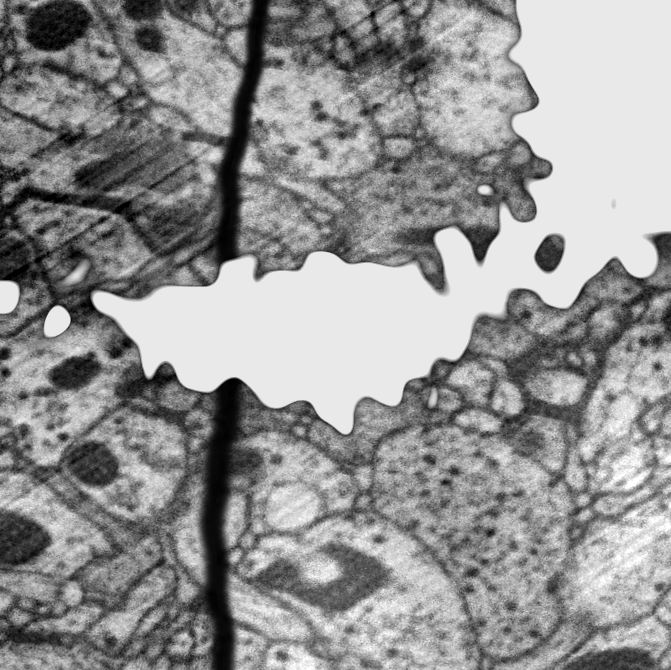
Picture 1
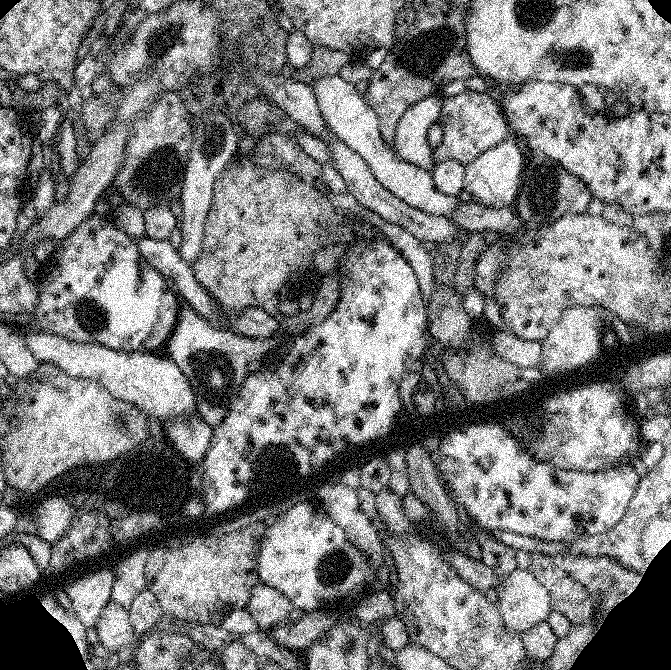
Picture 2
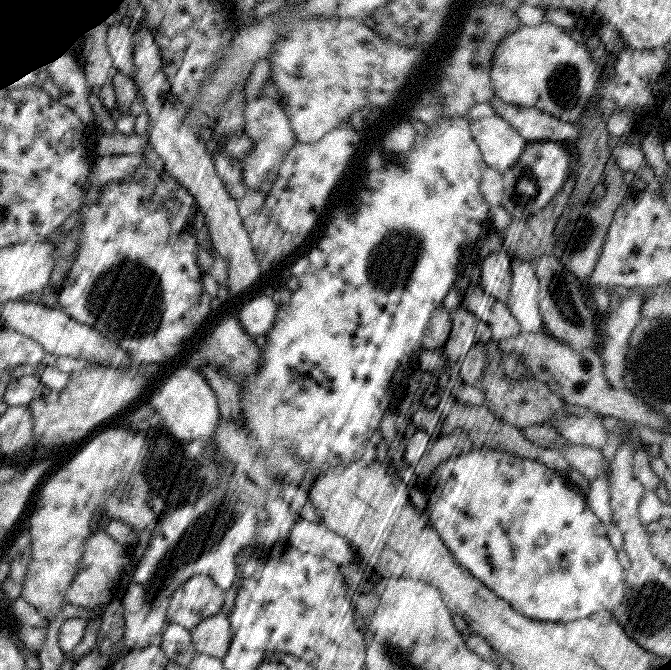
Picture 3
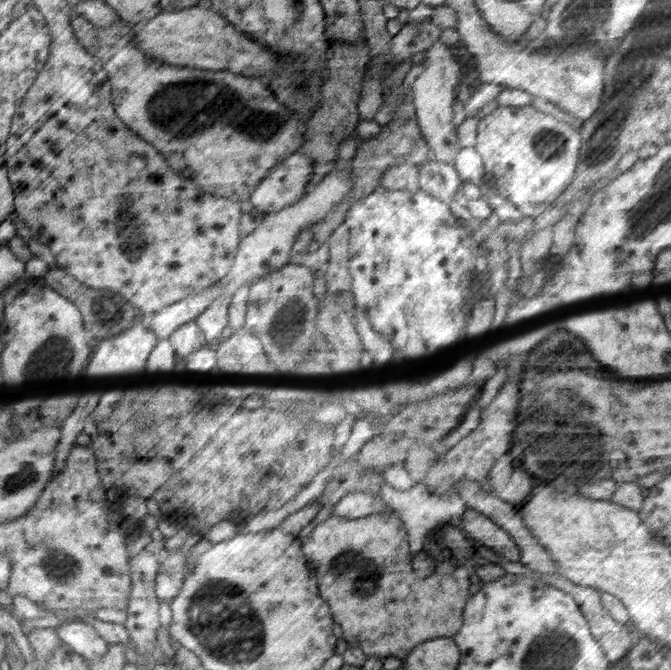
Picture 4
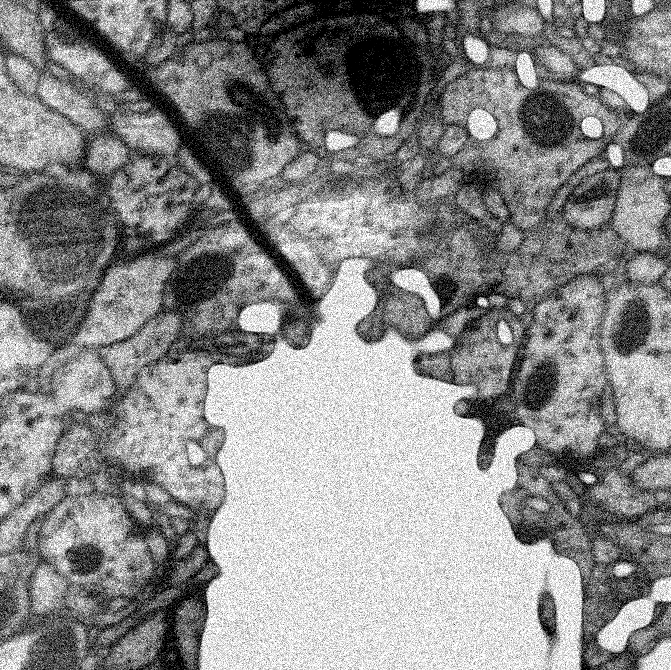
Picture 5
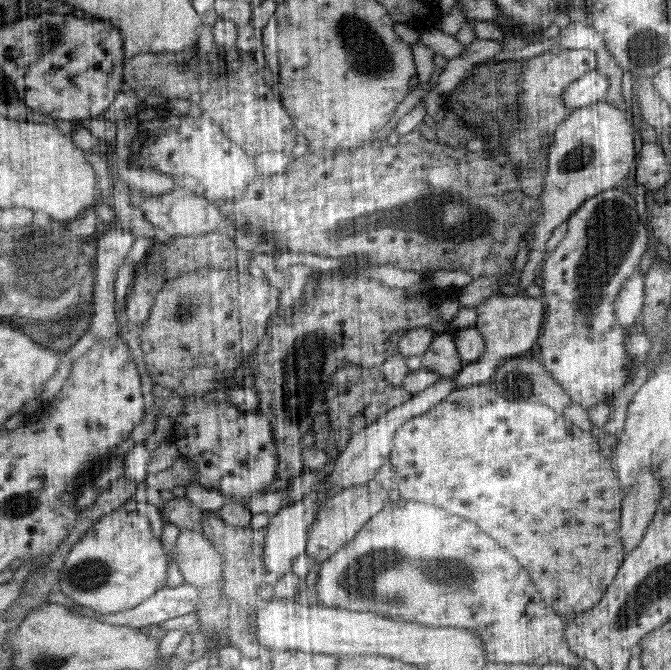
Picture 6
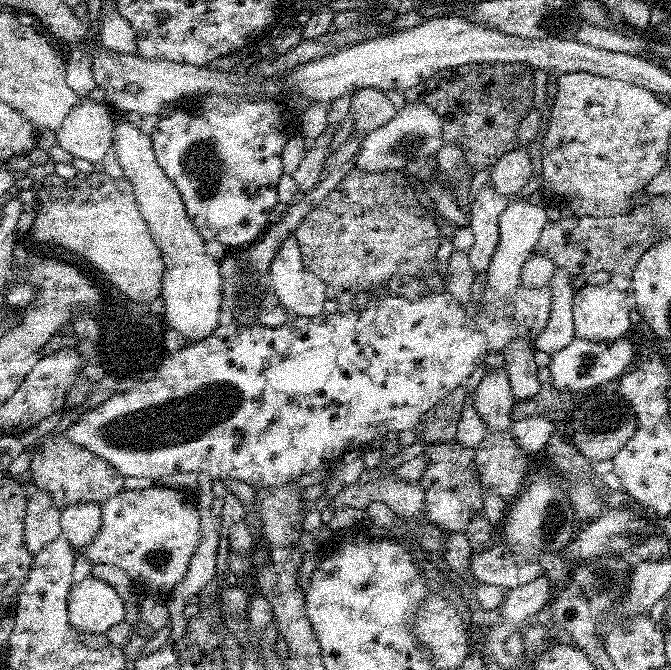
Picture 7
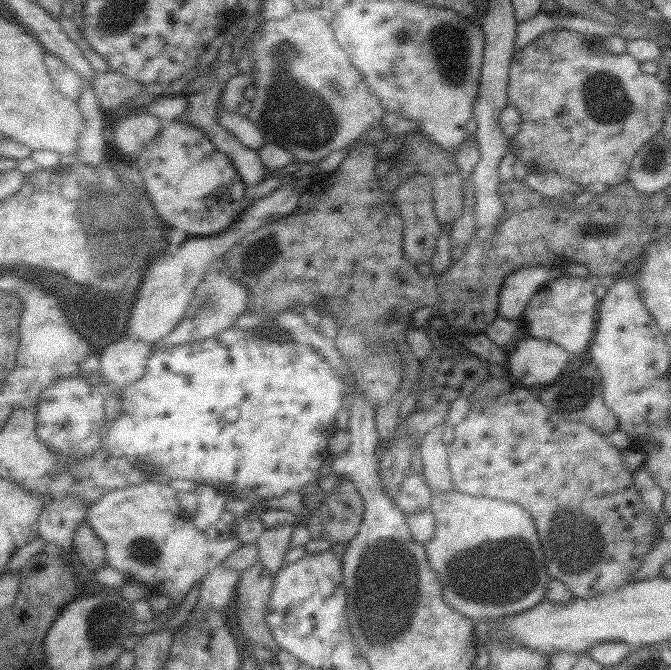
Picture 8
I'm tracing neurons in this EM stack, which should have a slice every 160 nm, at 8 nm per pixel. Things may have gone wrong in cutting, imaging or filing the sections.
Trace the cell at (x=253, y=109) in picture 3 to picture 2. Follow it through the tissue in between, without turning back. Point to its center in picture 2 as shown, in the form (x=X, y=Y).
(x=216, y=142)

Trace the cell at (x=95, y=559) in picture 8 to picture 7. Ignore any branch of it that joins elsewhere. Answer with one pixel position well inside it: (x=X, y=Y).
(x=81, y=525)

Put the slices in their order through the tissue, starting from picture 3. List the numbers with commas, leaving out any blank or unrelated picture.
3, 7, 2, 8, 5, 4, 6, 1

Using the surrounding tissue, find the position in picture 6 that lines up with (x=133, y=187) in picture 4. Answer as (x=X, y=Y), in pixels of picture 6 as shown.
(x=505, y=504)

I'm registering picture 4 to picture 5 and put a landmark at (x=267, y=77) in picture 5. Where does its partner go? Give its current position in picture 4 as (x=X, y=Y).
(x=331, y=619)

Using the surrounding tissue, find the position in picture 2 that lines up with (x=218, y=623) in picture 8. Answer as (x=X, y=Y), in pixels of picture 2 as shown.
(x=432, y=565)

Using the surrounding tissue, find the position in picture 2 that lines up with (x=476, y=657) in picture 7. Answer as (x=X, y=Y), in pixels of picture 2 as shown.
(x=622, y=402)

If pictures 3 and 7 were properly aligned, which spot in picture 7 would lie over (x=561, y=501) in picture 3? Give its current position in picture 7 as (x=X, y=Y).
(x=435, y=618)

